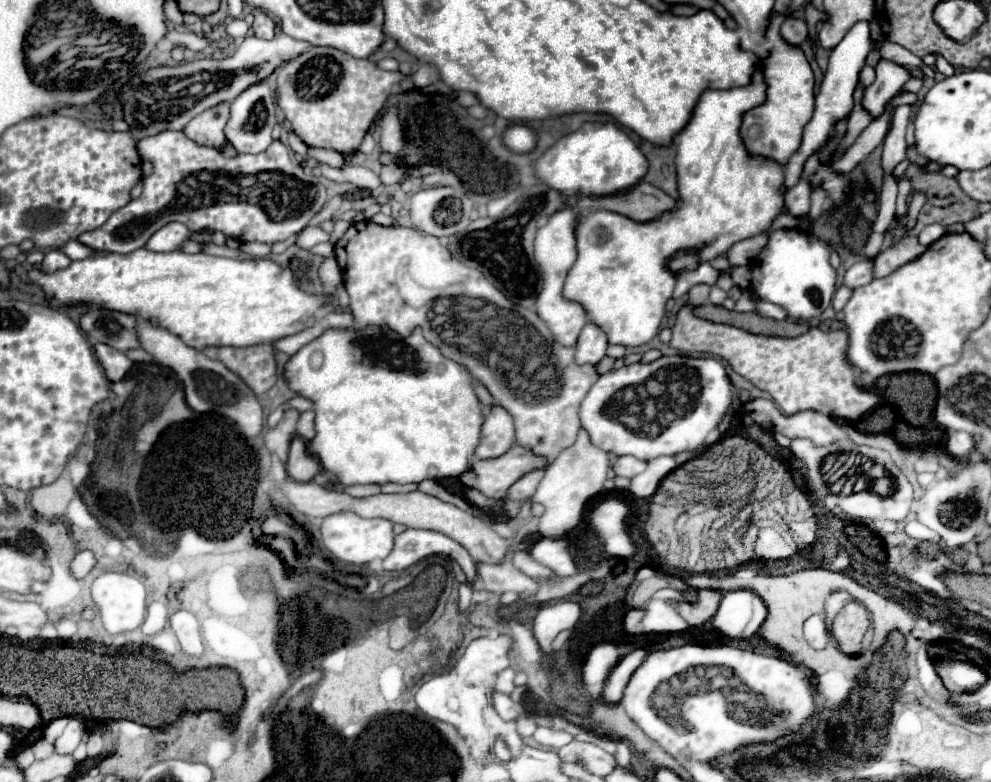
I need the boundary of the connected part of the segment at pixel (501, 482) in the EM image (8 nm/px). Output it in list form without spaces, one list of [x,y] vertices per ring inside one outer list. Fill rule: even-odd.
[[[512,446],[506,454],[492,460],[474,460],[458,480],[490,498],[506,498],[506,490],[526,472],[544,466],[544,458],[532,456],[522,446]]]

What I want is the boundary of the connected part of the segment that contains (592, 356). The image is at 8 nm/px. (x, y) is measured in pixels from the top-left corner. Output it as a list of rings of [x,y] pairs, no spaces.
[[[586,324],[576,344],[576,364],[598,364],[606,356],[606,348],[606,334],[598,326]]]

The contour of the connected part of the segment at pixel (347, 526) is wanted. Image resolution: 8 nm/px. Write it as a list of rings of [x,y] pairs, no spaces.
[[[340,512],[326,516],[322,522],[322,542],[324,546],[342,562],[346,564],[370,564],[374,560],[384,560],[388,552],[392,552],[394,544],[394,524],[384,518],[362,518],[356,516],[354,512]]]

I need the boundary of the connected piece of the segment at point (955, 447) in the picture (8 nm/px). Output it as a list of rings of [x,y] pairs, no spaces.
[[[952,432],[948,436],[946,450],[948,450],[950,456],[954,456],[954,458],[968,456],[972,448],[974,448],[974,442],[972,442],[972,436],[968,432]]]

